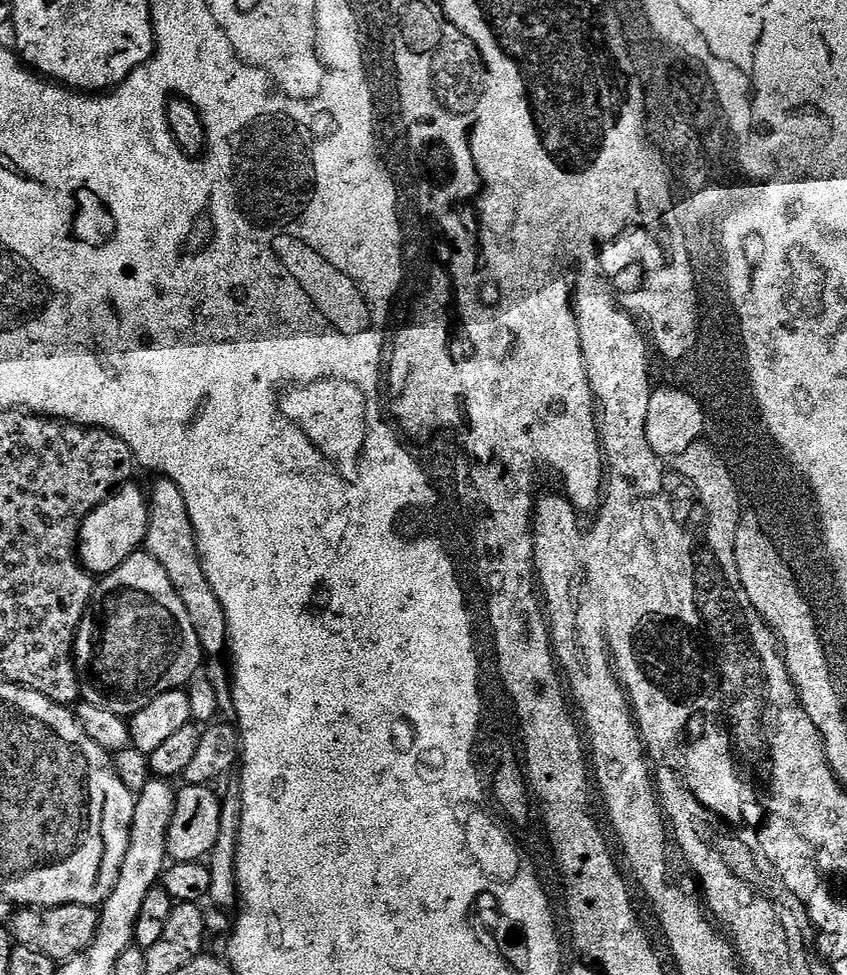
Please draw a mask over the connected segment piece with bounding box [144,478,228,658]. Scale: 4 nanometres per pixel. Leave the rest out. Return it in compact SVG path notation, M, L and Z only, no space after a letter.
M163 478L157 481L150 488L148 497L148 533L144 539L144 548L160 563L162 570L166 570L170 582L174 582L174 590L183 596L186 614L190 614L190 622L194 622L194 634L198 634L200 649L204 651L205 657L223 657L228 650L226 614L222 610L222 602L218 602L218 594L214 594L214 590L210 590L210 582L206 582L194 526L186 510L186 498L182 498L182 490L178 490L174 482Z

